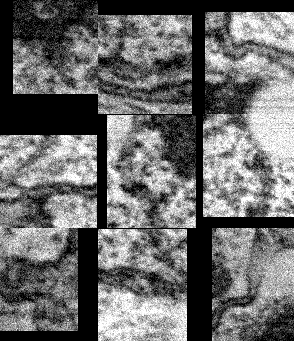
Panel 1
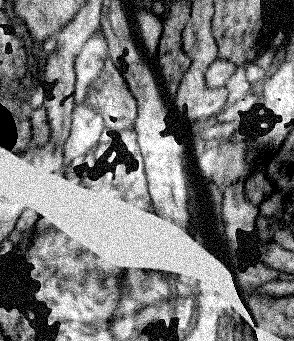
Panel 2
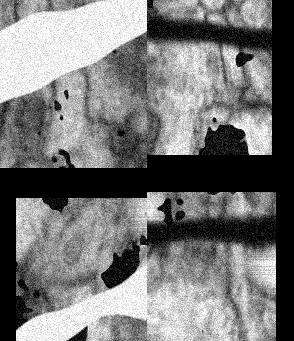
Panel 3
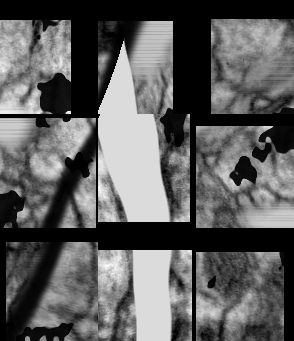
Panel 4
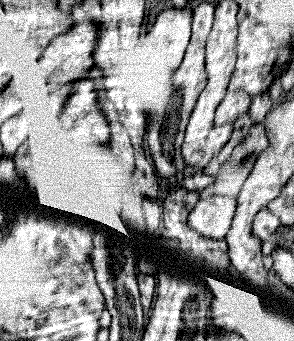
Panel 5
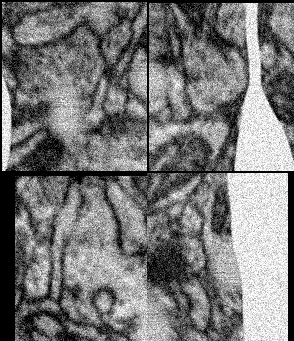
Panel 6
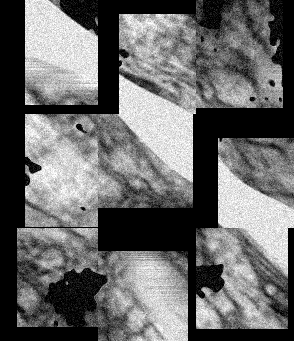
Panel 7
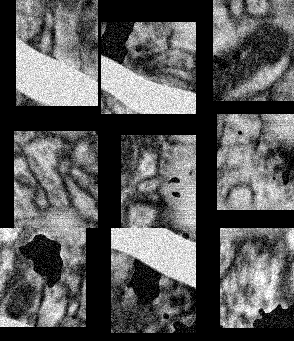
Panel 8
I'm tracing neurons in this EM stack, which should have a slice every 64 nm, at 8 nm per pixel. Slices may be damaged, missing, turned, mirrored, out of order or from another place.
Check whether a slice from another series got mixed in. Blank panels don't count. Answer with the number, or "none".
1

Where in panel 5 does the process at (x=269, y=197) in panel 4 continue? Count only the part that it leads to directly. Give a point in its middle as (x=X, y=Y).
(x=264, y=226)

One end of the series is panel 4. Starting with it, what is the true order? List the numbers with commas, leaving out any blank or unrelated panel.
4, 2, 5, 7, 3, 8, 6

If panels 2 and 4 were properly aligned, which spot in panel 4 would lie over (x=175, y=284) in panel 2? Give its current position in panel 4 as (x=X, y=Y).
(x=118, y=309)

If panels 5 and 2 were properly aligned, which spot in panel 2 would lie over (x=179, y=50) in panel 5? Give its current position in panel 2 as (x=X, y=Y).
(x=153, y=39)

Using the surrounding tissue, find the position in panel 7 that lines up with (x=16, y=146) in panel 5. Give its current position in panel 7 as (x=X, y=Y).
(x=282, y=151)

